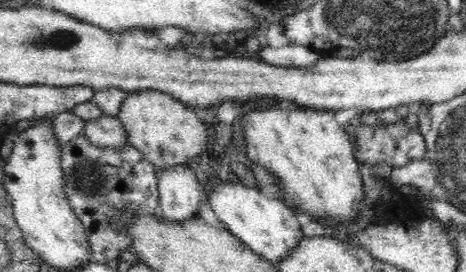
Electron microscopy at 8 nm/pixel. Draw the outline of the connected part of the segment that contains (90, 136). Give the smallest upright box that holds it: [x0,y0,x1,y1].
[82,116,127,148]

